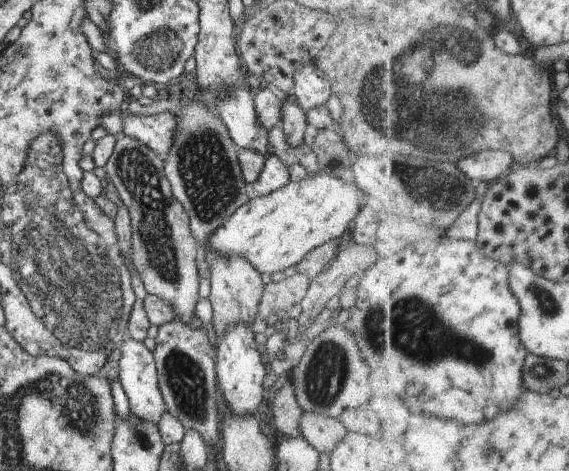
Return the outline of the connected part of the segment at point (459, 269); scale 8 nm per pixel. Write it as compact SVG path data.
M397 232L391 245L382 251L372 254L369 266L365 268L364 275L356 285L356 299L354 306L347 309L348 319L344 327L352 333L354 341L364 363L369 367L370 392L376 399L396 405L417 413L427 413L440 419L453 419L460 423L482 423L486 419L496 417L500 411L508 411L520 395L526 391L524 383L524 370L527 365L528 347L524 345L520 335L520 318L523 317L523 305L516 293L512 291L510 269L505 263L490 259L480 251L475 241L464 239L424 239L416 245L410 244L408 239Z

